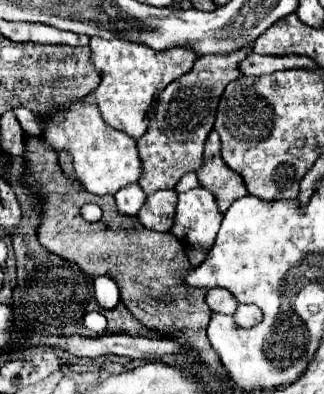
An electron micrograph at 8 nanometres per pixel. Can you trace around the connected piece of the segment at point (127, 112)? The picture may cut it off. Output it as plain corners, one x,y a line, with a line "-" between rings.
92,37
90,49
92,61
98,65
102,73
102,81
96,87
96,91
90,93
90,97
98,103
100,113
104,115
104,121
108,125
126,133
132,139
140,139
146,133
148,109
156,95
164,91
168,83
190,71
194,61
198,59
196,53
182,47
174,47
168,51
152,51
146,45
128,43
122,39
106,41
102,37

